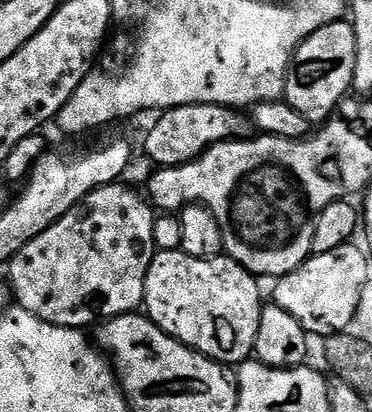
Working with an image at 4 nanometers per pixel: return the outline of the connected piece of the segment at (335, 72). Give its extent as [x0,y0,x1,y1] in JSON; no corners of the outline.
[284,21,355,124]

